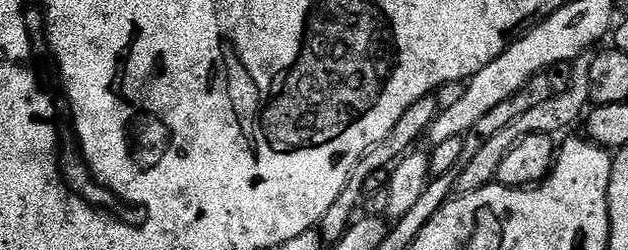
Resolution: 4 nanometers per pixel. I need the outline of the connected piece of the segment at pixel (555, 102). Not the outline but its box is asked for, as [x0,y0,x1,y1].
[457,53,594,195]

